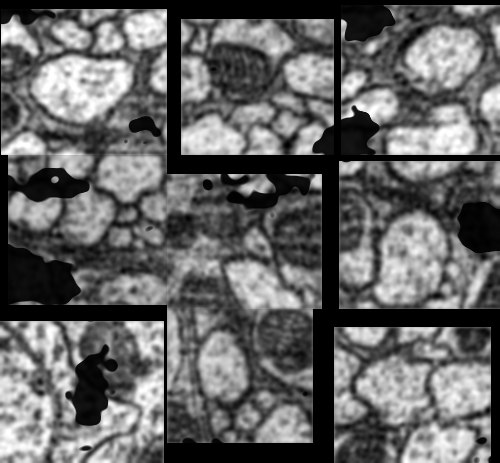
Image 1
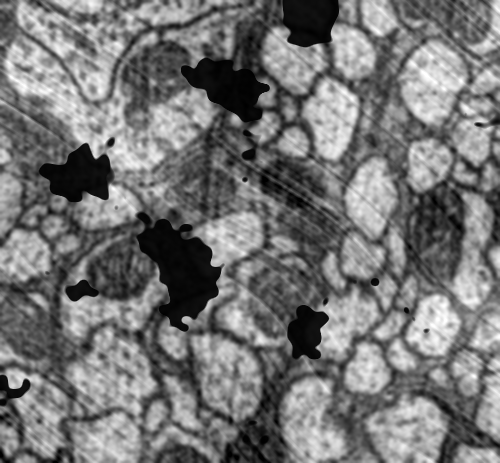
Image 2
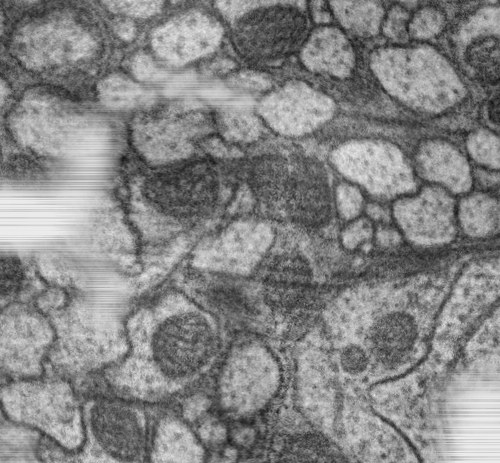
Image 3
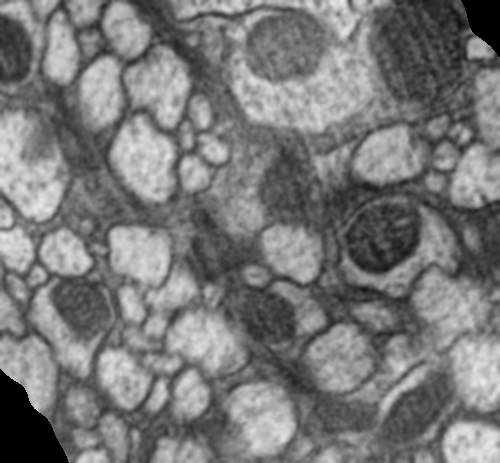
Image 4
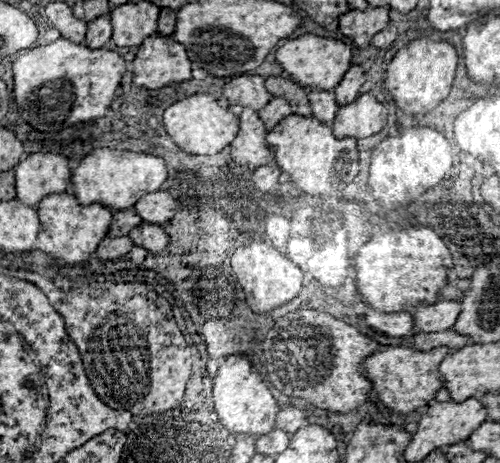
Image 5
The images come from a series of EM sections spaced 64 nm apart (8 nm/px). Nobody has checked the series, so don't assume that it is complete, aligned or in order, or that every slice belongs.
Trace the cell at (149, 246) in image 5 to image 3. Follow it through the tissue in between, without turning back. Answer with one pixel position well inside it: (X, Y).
(354, 233)

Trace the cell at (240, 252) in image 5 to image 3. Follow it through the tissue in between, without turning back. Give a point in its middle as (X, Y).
(238, 249)

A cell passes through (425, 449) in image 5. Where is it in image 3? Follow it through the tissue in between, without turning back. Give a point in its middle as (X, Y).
(50, 404)

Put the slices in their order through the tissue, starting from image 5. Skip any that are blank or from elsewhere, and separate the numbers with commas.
5, 4, 1, 2, 3

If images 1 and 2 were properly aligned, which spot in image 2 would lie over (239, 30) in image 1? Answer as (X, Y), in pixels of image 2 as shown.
(473, 232)

